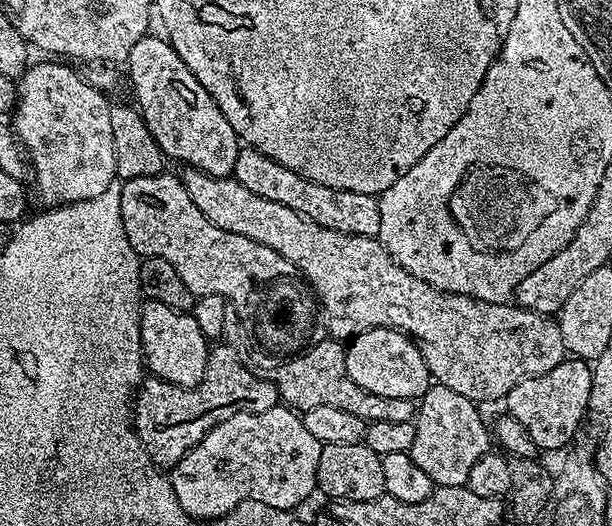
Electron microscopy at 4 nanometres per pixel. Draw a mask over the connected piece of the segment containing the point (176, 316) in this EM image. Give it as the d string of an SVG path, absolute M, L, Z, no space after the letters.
M145 301L141 312L141 346L143 363L153 377L184 388L194 387L203 379L210 342L202 334L193 313L179 312L159 302Z

